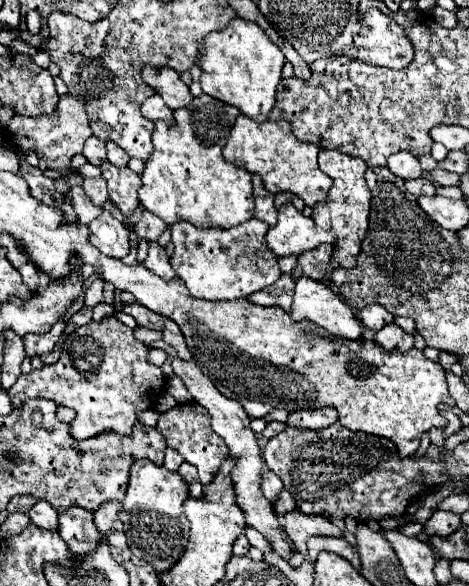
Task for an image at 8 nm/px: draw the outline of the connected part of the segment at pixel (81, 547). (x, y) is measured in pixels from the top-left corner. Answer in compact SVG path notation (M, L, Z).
M72 506L58 514L58 534L76 558L84 558L102 540L100 530L92 522L92 512L80 506Z

